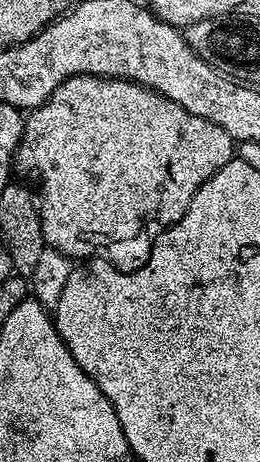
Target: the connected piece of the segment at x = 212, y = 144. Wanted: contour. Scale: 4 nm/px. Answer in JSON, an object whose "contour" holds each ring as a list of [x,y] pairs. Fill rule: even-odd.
{"contour":[[[77,75],[60,84],[52,93],[48,102],[33,108],[25,116],[22,125],[22,140],[18,146],[16,163],[19,168],[38,175],[40,191],[40,210],[42,212],[42,232],[46,238],[47,247],[55,247],[61,255],[67,255],[71,261],[85,261],[87,259],[106,259],[120,271],[135,271],[148,261],[150,244],[161,231],[178,223],[180,217],[188,209],[194,194],[201,189],[204,181],[208,181],[228,161],[235,158],[236,141],[220,125],[212,125],[212,121],[204,121],[204,117],[196,117],[196,113],[188,113],[176,101],[156,93],[151,87],[142,87],[131,79],[106,79],[102,75]]]}

